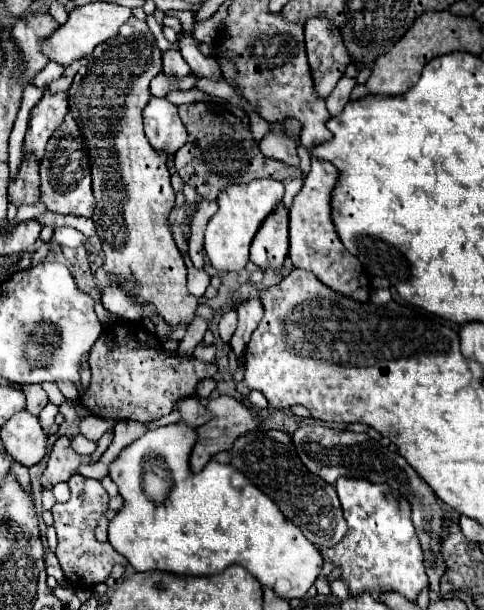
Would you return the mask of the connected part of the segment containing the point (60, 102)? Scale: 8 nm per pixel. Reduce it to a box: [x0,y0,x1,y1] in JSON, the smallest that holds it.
[25,93,67,161]

